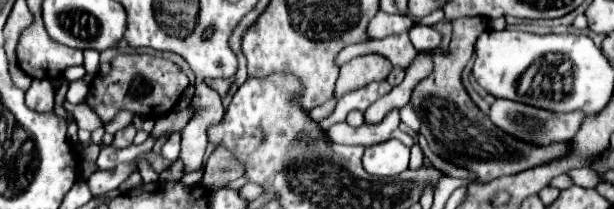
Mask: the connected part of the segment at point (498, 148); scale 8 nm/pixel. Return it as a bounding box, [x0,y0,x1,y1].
[410,16,568,182]

